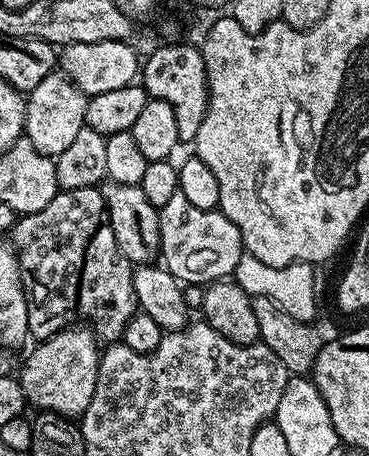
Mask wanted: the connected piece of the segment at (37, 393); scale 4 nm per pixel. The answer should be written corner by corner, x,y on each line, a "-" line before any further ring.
69,326
55,332
49,340
39,341
18,368
18,379
24,399
33,409
57,412
65,418
83,417
90,398
94,398
94,386
98,382
101,349
96,349
98,337
91,327

